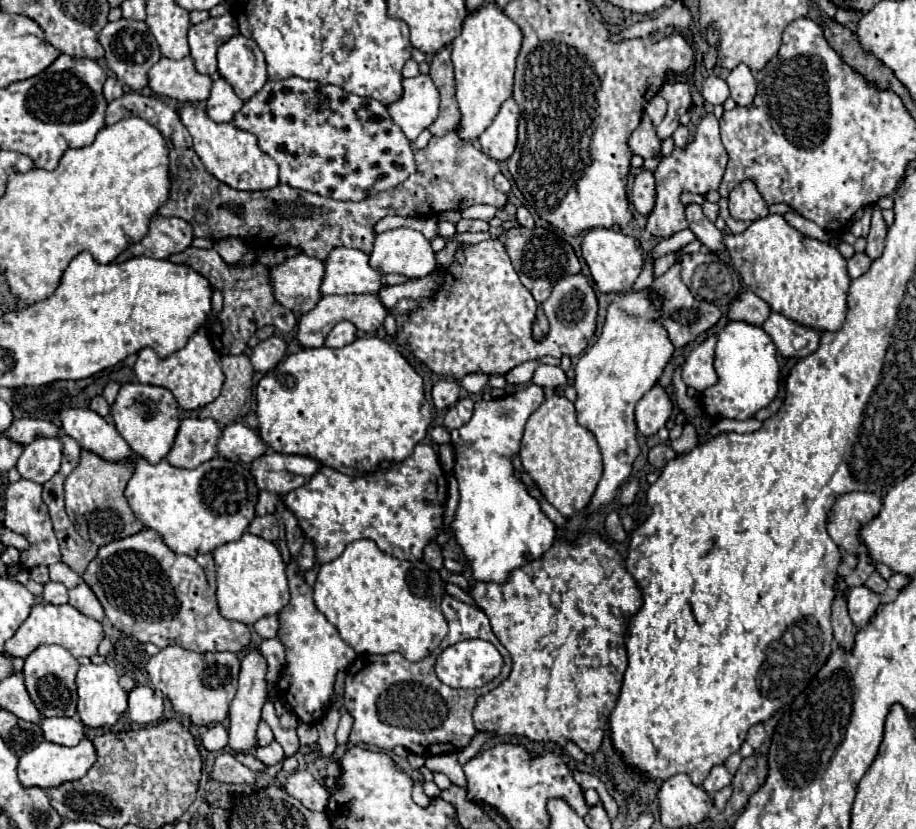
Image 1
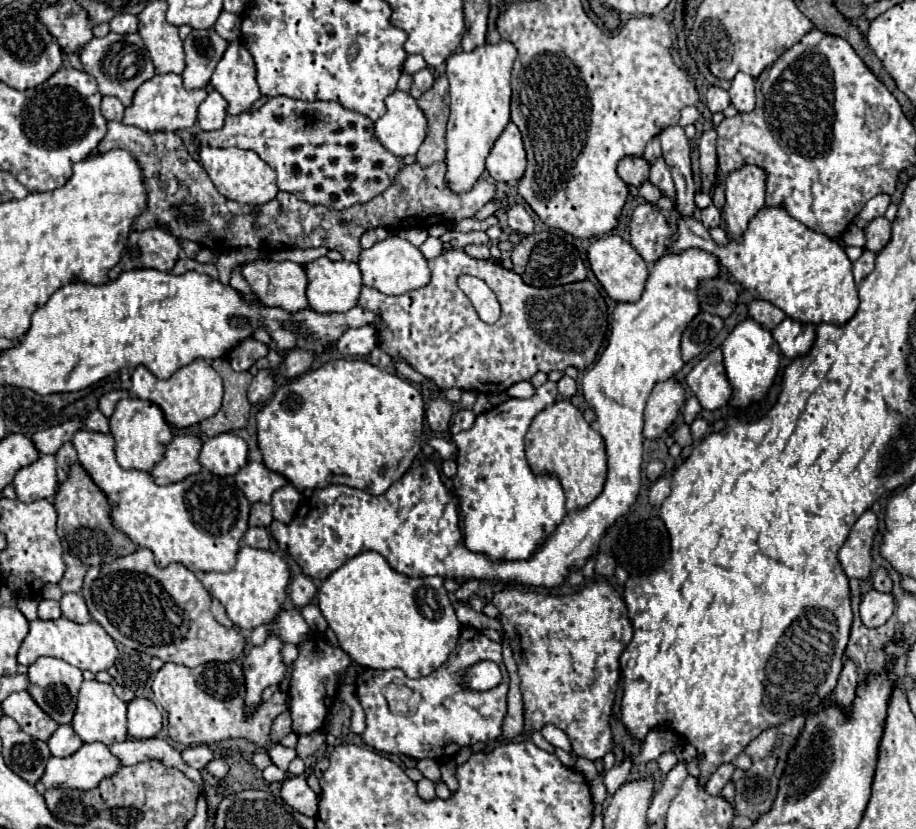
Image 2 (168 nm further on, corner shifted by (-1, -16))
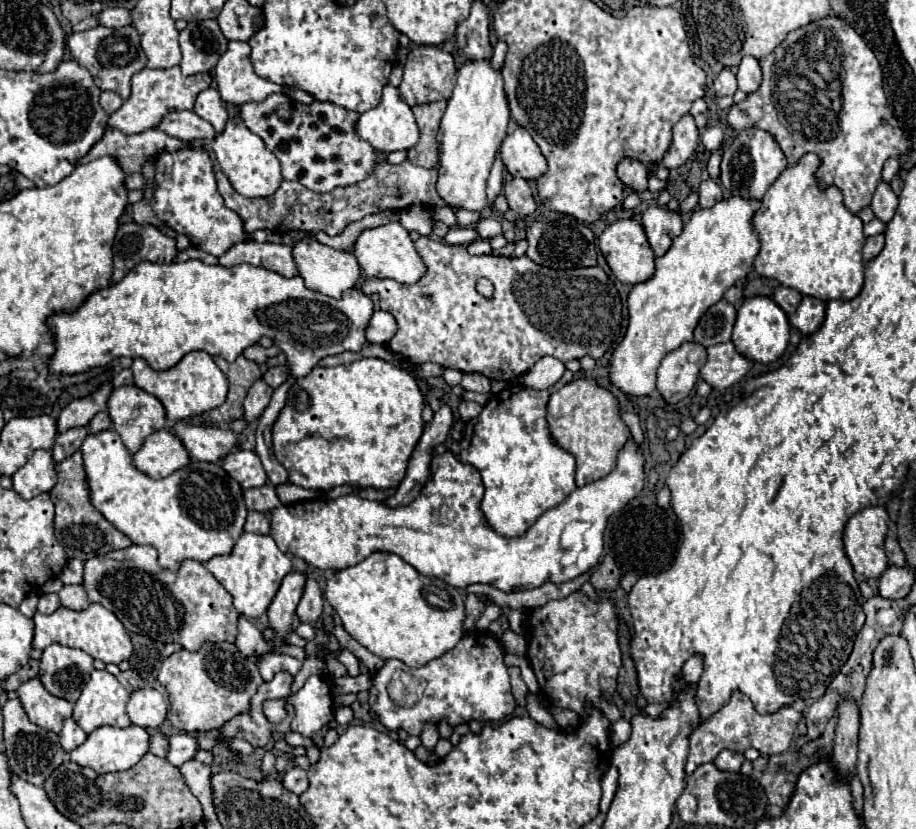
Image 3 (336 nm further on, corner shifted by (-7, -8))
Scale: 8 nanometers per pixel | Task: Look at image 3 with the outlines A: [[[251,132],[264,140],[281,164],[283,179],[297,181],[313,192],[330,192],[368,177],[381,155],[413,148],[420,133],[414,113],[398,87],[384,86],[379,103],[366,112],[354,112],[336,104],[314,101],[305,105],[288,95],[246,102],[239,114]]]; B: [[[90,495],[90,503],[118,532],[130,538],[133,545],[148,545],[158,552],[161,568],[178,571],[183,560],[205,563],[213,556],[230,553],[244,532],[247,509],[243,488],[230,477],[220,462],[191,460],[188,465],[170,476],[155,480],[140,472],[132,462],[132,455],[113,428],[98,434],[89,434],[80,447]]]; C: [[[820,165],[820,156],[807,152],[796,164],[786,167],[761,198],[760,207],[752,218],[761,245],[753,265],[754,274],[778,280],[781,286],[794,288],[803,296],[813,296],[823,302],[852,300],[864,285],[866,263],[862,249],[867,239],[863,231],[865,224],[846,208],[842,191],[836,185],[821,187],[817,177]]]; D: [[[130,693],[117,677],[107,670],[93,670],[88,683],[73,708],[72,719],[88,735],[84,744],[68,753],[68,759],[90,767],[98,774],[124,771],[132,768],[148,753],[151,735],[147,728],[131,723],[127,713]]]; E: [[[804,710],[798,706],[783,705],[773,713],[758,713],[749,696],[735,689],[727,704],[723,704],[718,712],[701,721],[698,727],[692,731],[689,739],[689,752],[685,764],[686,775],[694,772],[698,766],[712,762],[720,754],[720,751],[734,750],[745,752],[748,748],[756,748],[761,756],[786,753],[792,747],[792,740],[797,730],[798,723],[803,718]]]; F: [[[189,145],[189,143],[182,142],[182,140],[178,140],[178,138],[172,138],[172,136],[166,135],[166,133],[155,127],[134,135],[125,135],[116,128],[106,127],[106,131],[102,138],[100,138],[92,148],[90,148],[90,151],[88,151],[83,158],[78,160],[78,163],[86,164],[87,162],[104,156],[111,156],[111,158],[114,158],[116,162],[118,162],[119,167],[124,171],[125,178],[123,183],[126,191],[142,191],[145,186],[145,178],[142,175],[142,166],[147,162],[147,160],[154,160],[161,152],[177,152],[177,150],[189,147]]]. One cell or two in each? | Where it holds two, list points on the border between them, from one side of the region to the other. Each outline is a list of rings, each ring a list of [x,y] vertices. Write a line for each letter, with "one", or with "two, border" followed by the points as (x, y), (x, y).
A: two, border (359, 113), (354, 119), (354, 132), (380, 155)
B: one
C: one
D: two, border (130, 722), (125, 727), (107, 724), (100, 725), (88, 735)
E: one
F: one

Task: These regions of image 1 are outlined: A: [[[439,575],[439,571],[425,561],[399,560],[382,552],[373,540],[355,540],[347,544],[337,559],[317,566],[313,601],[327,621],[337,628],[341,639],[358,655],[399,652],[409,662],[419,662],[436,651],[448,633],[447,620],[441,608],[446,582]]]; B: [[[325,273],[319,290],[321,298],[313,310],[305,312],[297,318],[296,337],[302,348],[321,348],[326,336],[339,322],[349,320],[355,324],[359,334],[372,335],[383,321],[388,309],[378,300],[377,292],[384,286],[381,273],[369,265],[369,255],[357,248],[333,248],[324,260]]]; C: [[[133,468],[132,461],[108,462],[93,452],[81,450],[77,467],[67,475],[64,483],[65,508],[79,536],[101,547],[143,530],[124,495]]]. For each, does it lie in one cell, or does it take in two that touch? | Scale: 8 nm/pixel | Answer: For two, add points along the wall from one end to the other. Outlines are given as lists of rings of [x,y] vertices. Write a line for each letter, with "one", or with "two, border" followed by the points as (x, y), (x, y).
A: one
B: two, border (322, 295), (361, 293), (372, 293), (375, 295)
C: one

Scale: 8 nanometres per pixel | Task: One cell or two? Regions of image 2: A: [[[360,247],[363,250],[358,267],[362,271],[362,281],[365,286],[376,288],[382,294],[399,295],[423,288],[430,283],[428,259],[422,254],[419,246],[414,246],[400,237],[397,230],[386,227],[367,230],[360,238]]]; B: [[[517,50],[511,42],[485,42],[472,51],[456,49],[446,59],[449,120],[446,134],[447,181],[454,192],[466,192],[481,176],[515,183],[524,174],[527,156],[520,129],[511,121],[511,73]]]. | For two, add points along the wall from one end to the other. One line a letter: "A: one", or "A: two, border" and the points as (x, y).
A: two, border (389, 229), (389, 233), (384, 239), (376, 241), (370, 247), (363, 249)
B: two, border (511, 121), (502, 130), (487, 153), (484, 160), (484, 170), (486, 173)

